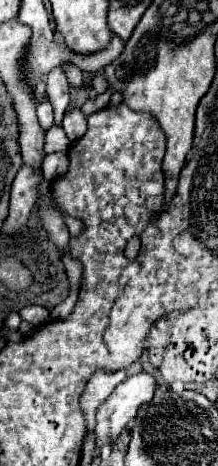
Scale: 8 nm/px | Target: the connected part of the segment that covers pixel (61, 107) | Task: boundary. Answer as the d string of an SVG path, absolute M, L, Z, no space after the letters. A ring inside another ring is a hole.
M56 67L48 73L46 77L46 93L48 93L48 99L54 107L54 121L62 121L64 113L66 113L66 107L70 103L70 97L68 97L68 81L66 81L66 75L62 71L62 67Z

